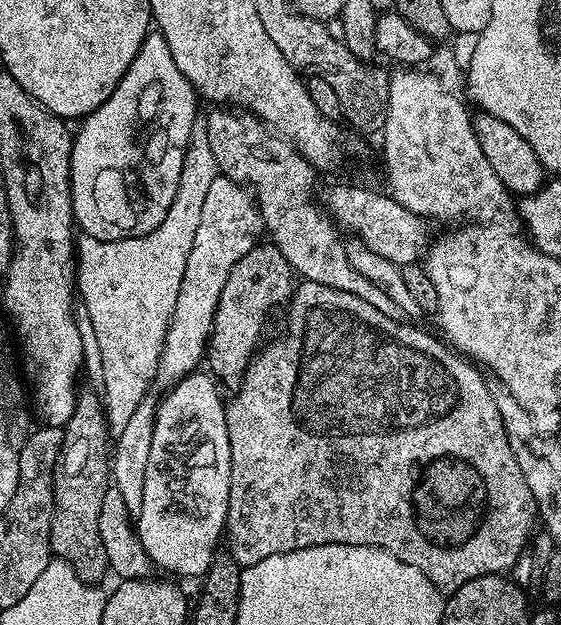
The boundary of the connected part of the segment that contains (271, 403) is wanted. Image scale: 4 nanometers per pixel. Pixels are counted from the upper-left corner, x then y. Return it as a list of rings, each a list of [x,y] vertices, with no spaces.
[[[301,281],[301,282],[298,282],[298,283],[297,283],[297,284],[296,284],[296,287],[295,287],[295,290],[294,290],[294,292],[293,292],[293,294],[292,294],[292,296],[291,296],[291,298],[290,298],[290,300],[289,300],[289,302],[288,302],[288,304],[287,304],[287,310],[289,310],[289,312],[287,312],[287,313],[286,313],[286,315],[285,315],[285,336],[283,336],[283,337],[282,337],[282,339],[277,339],[277,340],[275,340],[275,341],[274,341],[274,343],[269,343],[269,344],[267,344],[267,343],[268,343],[268,342],[266,342],[266,343],[265,343],[265,344],[264,344],[264,346],[262,346],[262,347],[261,347],[261,348],[260,348],[260,350],[258,350],[258,351],[257,351],[257,352],[256,352],[256,354],[254,354],[254,356],[253,356],[253,358],[252,358],[252,359],[250,359],[250,360],[249,360],[249,362],[248,362],[248,364],[247,364],[247,366],[246,366],[246,368],[245,368],[245,370],[244,370],[244,372],[243,372],[243,374],[242,374],[242,375],[241,375],[241,376],[240,376],[240,379],[241,379],[241,378],[242,378],[242,379],[241,379],[241,388],[239,388],[239,389],[238,389],[238,391],[237,391],[237,392],[235,392],[235,393],[234,393],[234,395],[233,395],[233,396],[231,396],[231,397],[230,397],[230,399],[229,399],[229,396],[228,396],[228,399],[227,399],[227,402],[226,402],[226,403],[225,403],[225,420],[226,420],[226,421],[227,421],[227,433],[228,433],[228,434],[229,434],[229,444],[230,444],[230,445],[231,445],[231,485],[230,485],[230,486],[229,486],[229,500],[228,500],[228,501],[227,501],[227,517],[226,517],[226,518],[225,518],[225,529],[224,529],[224,532],[223,532],[223,543],[224,543],[224,546],[226,546],[226,545],[227,545],[227,546],[229,546],[229,547],[226,547],[226,548],[227,548],[227,553],[228,553],[228,555],[229,555],[229,556],[231,556],[231,557],[232,557],[232,559],[233,559],[233,560],[235,560],[235,561],[236,561],[236,562],[237,562],[237,564],[238,564],[238,565],[239,565],[239,566],[240,566],[240,567],[242,567],[242,569],[244,569],[244,568],[247,568],[247,567],[250,567],[250,566],[251,566],[251,565],[255,565],[255,564],[256,564],[256,563],[258,563],[258,562],[259,562],[259,561],[263,561],[263,557],[271,557],[271,556],[272,556],[272,555],[278,555],[278,554],[279,554],[279,553],[291,553],[291,552],[292,552],[292,551],[298,551],[298,550],[299,550],[299,549],[303,549],[303,548],[304,548],[304,547],[314,547],[314,546],[315,546],[315,545],[319,545],[319,544],[320,544],[320,543],[342,543],[342,544],[343,544],[343,545],[367,545],[367,546],[368,546],[368,547],[382,547],[382,548],[383,548],[383,550],[384,550],[384,551],[386,551],[386,552],[387,552],[387,553],[391,553],[391,554],[392,554],[392,555],[394,555],[394,556],[395,556],[395,557],[399,557],[399,561],[407,561],[407,565],[415,565],[415,569],[419,569],[419,573],[423,573],[423,577],[427,577],[427,581],[431,581],[431,582],[432,582],[432,583],[434,583],[434,585],[436,585],[436,586],[437,586],[437,589],[438,589],[438,591],[440,591],[440,592],[442,592],[442,593],[452,593],[452,592],[454,592],[454,591],[457,591],[457,590],[458,590],[458,589],[460,589],[460,588],[461,588],[461,587],[462,587],[462,586],[463,586],[463,585],[467,585],[467,581],[475,581],[475,580],[476,580],[476,579],[478,579],[478,578],[479,578],[479,577],[483,577],[483,576],[484,576],[484,575],[500,575],[500,574],[502,574],[502,573],[509,573],[509,570],[511,570],[511,569],[512,569],[512,567],[513,567],[513,566],[515,566],[515,565],[516,565],[516,563],[517,563],[517,562],[519,562],[519,563],[521,563],[521,562],[522,562],[522,559],[523,559],[523,556],[524,556],[524,555],[525,555],[525,554],[526,554],[526,551],[527,551],[527,548],[528,548],[528,547],[529,547],[529,546],[530,546],[530,540],[531,540],[531,539],[532,539],[532,538],[533,538],[533,536],[534,536],[534,534],[535,534],[535,528],[536,528],[536,527],[537,527],[537,526],[538,526],[538,523],[539,523],[539,514],[538,514],[538,512],[537,512],[537,503],[536,503],[536,497],[535,497],[535,496],[534,496],[534,495],[533,495],[533,494],[532,494],[532,493],[531,493],[531,488],[529,488],[529,486],[527,486],[527,481],[526,481],[526,479],[525,479],[525,478],[524,478],[524,477],[523,477],[523,469],[519,469],[519,461],[515,461],[515,453],[511,453],[511,445],[510,445],[510,444],[509,444],[509,442],[508,442],[508,441],[507,441],[507,433],[506,433],[506,432],[505,432],[505,430],[504,430],[504,429],[503,429],[503,417],[499,417],[499,409],[495,409],[495,401],[494,401],[494,400],[493,400],[493,394],[492,394],[492,393],[490,393],[490,391],[489,391],[489,383],[488,383],[488,382],[487,382],[487,379],[484,379],[484,377],[483,377],[483,376],[481,376],[481,375],[480,375],[480,373],[481,373],[481,374],[482,374],[482,372],[481,372],[481,371],[480,371],[480,370],[478,370],[478,368],[477,368],[477,367],[476,367],[476,366],[474,366],[474,364],[473,364],[473,363],[472,363],[472,362],[470,362],[470,360],[469,360],[469,359],[468,359],[468,358],[465,358],[465,357],[462,357],[462,356],[461,356],[461,355],[460,355],[460,354],[458,354],[458,352],[457,352],[457,351],[456,351],[456,350],[454,350],[454,348],[453,348],[453,347],[452,347],[452,346],[449,346],[449,345],[446,345],[446,344],[445,344],[445,343],[444,343],[444,342],[442,342],[442,340],[441,340],[441,339],[440,339],[440,338],[438,338],[438,339],[439,339],[439,340],[437,340],[437,339],[436,339],[436,337],[435,337],[435,336],[433,336],[433,335],[428,335],[428,333],[427,333],[427,332],[425,332],[425,331],[420,331],[420,329],[419,329],[419,328],[417,328],[417,327],[412,327],[412,325],[411,325],[411,324],[409,324],[409,323],[412,323],[412,322],[409,322],[409,321],[402,321],[402,320],[401,320],[401,319],[400,319],[400,318],[397,318],[397,317],[394,317],[394,316],[392,316],[392,315],[384,315],[384,314],[383,314],[383,313],[379,313],[379,309],[375,309],[375,305],[367,305],[367,301],[363,301],[363,300],[362,300],[362,299],[360,299],[360,298],[359,298],[359,297],[355,297],[355,293],[343,293],[343,289],[331,289],[331,285],[319,285],[319,284],[318,284],[318,283],[310,283],[310,282],[308,282],[308,281]]]

